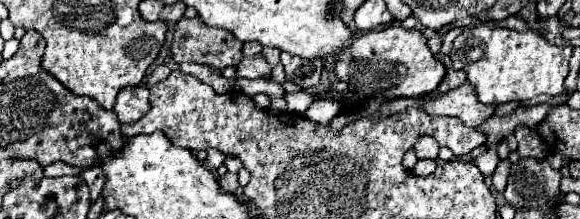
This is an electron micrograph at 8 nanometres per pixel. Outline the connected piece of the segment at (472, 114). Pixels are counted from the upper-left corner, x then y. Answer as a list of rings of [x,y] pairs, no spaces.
[[[466,81],[454,91],[448,91],[436,99],[424,101],[422,109],[430,115],[452,115],[458,117],[466,127],[478,127],[490,119],[496,111],[496,105],[484,105],[478,101],[474,87]]]

